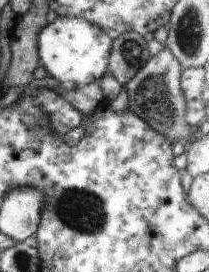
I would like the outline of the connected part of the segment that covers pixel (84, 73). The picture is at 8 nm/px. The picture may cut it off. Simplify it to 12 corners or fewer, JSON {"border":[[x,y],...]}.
{"border":[[82,18],[39,33],[39,58],[60,84],[108,77],[114,40]]}

